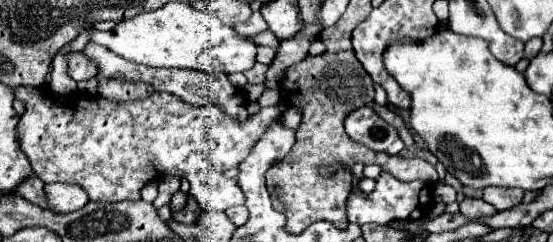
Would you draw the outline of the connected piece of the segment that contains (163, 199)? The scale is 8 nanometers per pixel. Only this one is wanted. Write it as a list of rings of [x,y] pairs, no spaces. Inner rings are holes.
[[[163,176],[159,180],[159,194],[157,194],[153,206],[155,208],[161,208],[161,206],[169,204],[171,202],[171,196],[179,190],[179,186],[181,186],[181,178],[177,178],[177,176]]]

